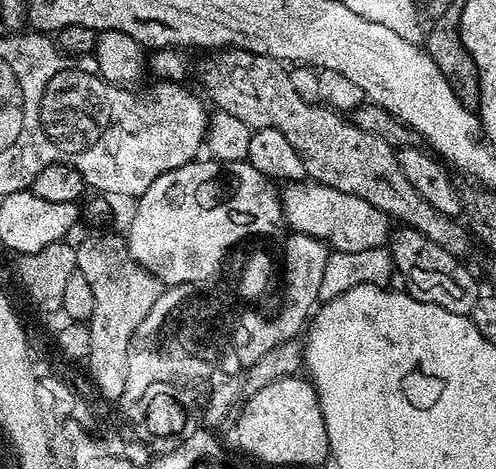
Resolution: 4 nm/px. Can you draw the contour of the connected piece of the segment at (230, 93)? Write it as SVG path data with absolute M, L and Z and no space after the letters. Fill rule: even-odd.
M221 48L214 54L217 55L207 59L205 67L201 70L201 86L205 89L204 97L210 103L213 101L212 105L216 109L231 112L231 116L243 120L243 124L247 124L252 131L275 128L275 132L283 132L291 148L299 152L299 160L303 160L305 173L314 183L321 183L339 192L362 198L368 204L382 210L390 219L398 218L406 227L423 232L427 240L435 240L435 244L439 244L439 248L443 248L451 256L462 260L468 259L469 249L474 242L470 231L462 223L461 227L454 215L431 208L431 204L427 204L427 200L423 200L423 196L415 192L414 186L407 181L407 176L403 176L403 168L399 168L397 150L389 146L387 140L371 132L363 132L363 128L357 125L356 121L349 119L348 122L345 119L348 117L344 113L331 110L324 104L301 99L291 84L289 70L276 58L232 48Z

